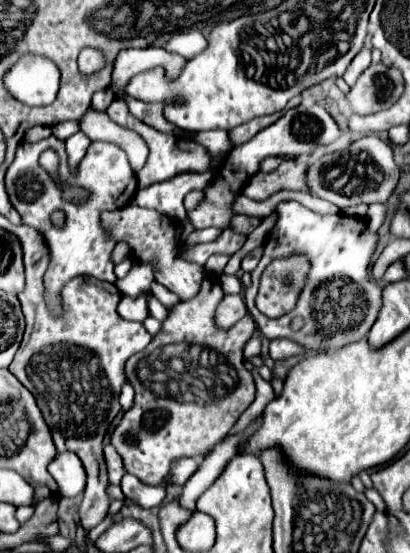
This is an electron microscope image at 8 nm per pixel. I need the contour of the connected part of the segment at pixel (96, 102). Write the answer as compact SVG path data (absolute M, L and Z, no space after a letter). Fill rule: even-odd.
M107 88L107 90L99 90L99 92L95 92L93 94L93 108L97 108L97 110L107 110L107 106L111 104L111 100L113 100L115 96L113 96L113 92Z

